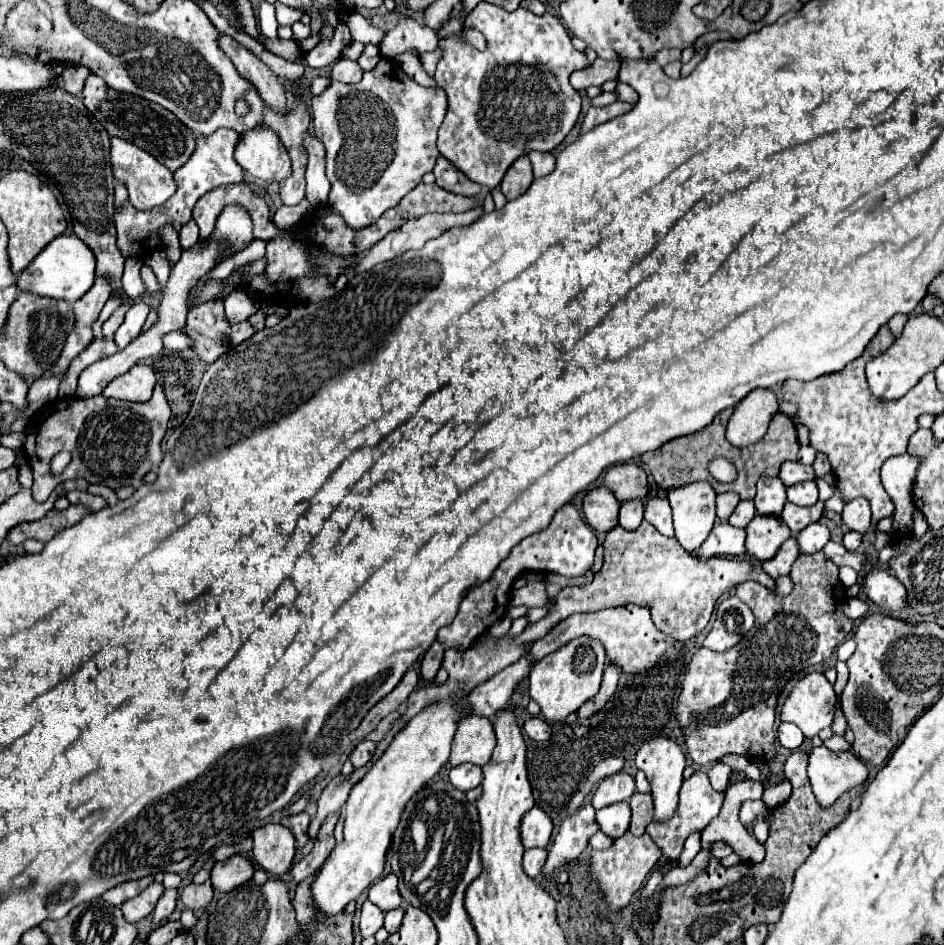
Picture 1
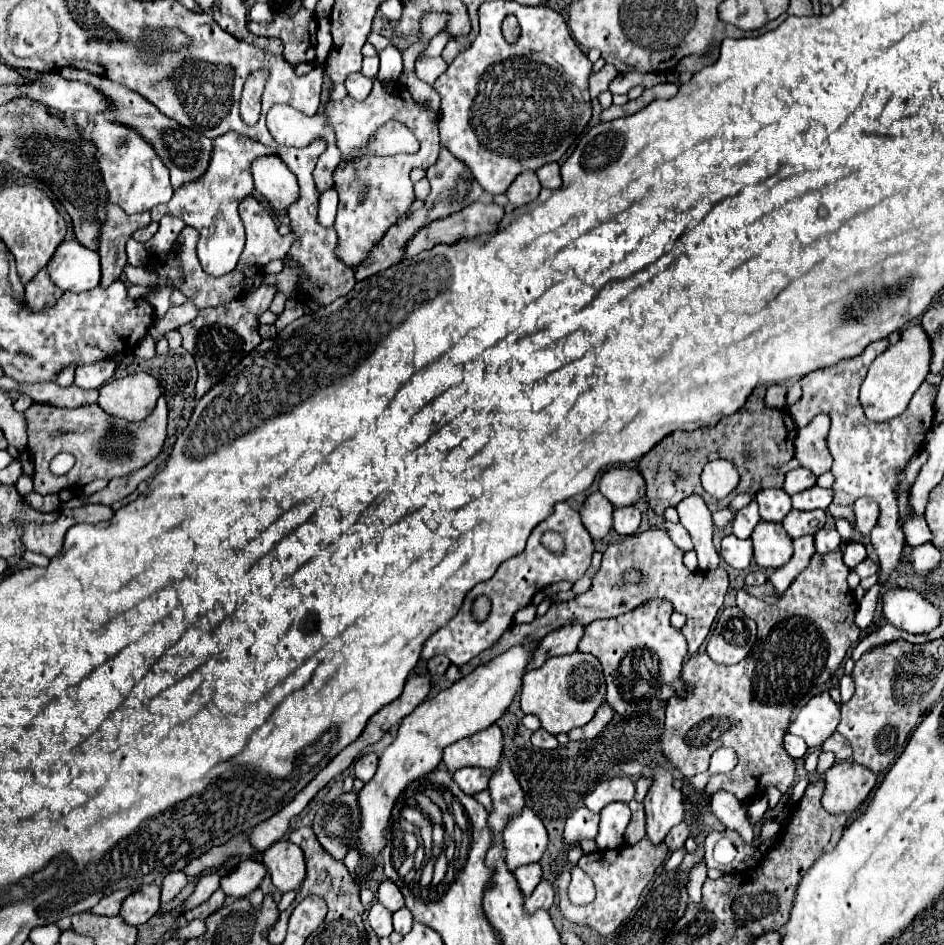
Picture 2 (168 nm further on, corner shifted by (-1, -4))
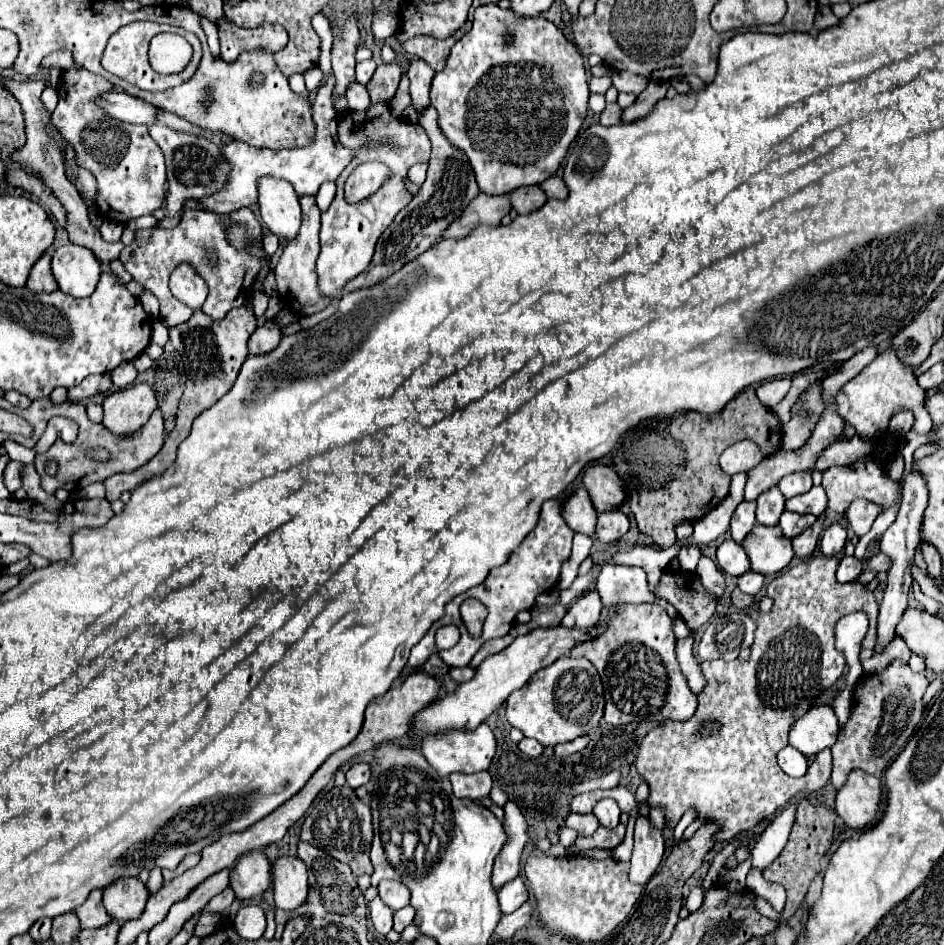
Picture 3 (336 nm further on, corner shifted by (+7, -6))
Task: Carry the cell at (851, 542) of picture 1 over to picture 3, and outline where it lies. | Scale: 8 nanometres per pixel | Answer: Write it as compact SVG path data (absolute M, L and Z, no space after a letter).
M843 556L839 570L837 570L837 580L839 582L855 582L861 572L863 572L863 564L855 556Z

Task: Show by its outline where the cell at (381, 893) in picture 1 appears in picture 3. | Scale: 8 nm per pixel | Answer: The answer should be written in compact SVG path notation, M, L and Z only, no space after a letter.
M383 880L379 884L379 896L391 910L401 910L409 904L409 888L399 880Z

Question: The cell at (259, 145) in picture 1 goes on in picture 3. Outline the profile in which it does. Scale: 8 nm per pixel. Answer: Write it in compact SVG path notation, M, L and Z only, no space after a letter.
M259 180L259 212L271 234L293 240L301 224L299 196L285 180Z

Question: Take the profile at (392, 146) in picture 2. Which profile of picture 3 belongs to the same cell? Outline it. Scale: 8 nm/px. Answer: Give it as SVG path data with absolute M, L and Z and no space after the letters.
M315 14L313 16L313 28L315 28L315 32L321 38L321 62L319 62L319 68L323 70L323 74L327 74L325 84L317 90L315 100L311 104L313 118L315 118L315 138L311 138L311 144L307 144L303 148L291 148L291 150L255 148L255 146L249 146L249 144L239 142L239 140L229 142L227 146L223 146L223 154L225 154L227 162L233 166L231 176L229 176L229 184L221 192L217 192L217 194L213 194L209 198L203 198L201 200L203 208L217 210L217 212L233 212L237 208L255 206L257 204L257 184L259 184L259 178L263 178L263 176L273 176L273 178L291 182L291 186L295 188L295 192L299 196L305 196L305 194L315 196L323 182L327 182L327 180L335 182L337 176L343 172L343 168L351 162L353 152L347 150L345 146L341 146L339 138L335 138L335 134L337 134L335 108L333 108L333 102L331 102L331 88L335 84L335 76L333 76L333 70L331 70L331 48L333 48L331 22L327 20L325 14Z

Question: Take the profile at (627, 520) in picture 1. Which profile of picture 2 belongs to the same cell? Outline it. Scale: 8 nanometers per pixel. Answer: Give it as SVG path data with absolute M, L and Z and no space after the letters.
M635 506L627 508L615 508L613 512L613 530L621 536L635 534L641 524L641 512Z

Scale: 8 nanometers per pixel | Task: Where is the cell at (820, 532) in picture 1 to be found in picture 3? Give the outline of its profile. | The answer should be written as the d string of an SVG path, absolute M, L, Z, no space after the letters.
M831 524L829 528L823 530L823 538L819 542L819 548L825 556L839 556L845 548L845 542L847 542L847 528L841 526L841 524Z

